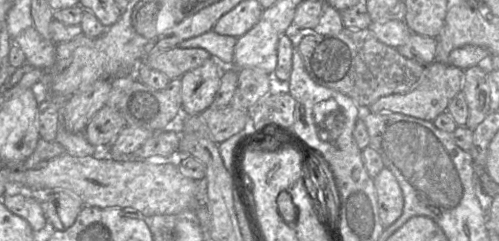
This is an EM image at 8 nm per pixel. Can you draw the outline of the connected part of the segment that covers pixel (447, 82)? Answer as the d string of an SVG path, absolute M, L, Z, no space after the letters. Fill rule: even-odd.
M437 61L425 66L419 83L407 93L392 94L379 98L368 108L373 113L393 112L412 116L426 121L433 121L446 112L450 100L461 92L464 70Z

